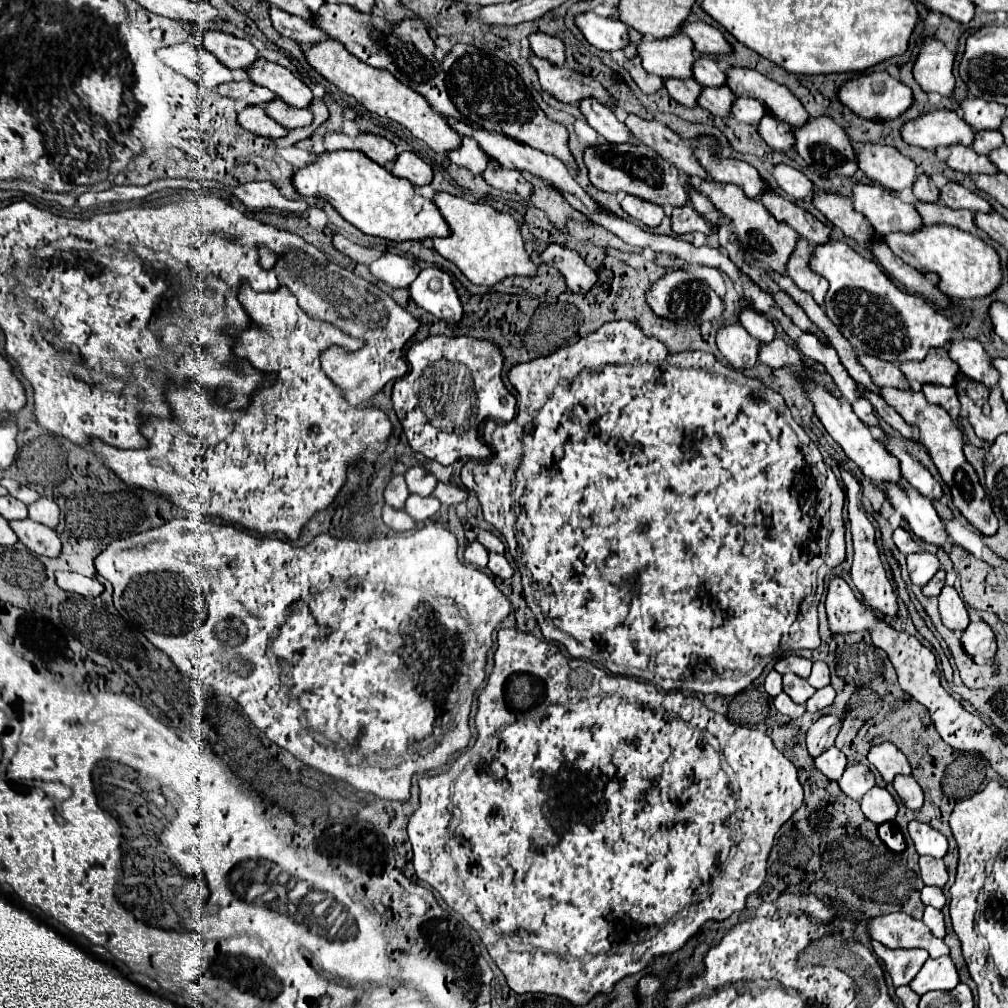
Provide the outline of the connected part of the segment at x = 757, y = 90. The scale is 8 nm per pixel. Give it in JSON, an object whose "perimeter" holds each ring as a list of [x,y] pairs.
{"perimeter":[[[729,67],[725,71],[727,87],[739,97],[757,99],[771,115],[789,123],[791,127],[801,127],[809,115],[795,95],[785,85],[779,85],[755,69]]]}

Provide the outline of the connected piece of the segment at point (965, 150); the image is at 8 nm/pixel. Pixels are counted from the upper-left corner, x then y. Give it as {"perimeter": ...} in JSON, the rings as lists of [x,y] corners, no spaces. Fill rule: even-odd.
{"perimeter":[[[951,145],[947,165],[955,171],[967,173],[971,177],[977,177],[981,173],[997,173],[997,167],[989,161],[987,155],[977,155],[971,147],[965,145]]]}

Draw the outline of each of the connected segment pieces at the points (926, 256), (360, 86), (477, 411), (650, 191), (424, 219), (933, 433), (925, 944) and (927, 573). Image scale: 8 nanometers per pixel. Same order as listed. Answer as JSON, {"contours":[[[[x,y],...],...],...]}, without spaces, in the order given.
{"contours":[[[[935,223],[931,227],[923,225],[919,231],[913,233],[891,233],[885,235],[883,241],[891,247],[891,251],[901,257],[907,265],[917,269],[919,273],[937,273],[939,281],[937,287],[947,297],[957,299],[971,299],[971,297],[985,297],[993,293],[1001,283],[1001,265],[997,251],[981,241],[979,237],[955,229],[945,223]]],[[[325,37],[323,41],[307,47],[303,51],[303,55],[313,69],[317,69],[327,81],[337,85],[343,93],[355,97],[371,113],[377,113],[381,117],[389,117],[389,119],[401,123],[403,127],[407,127],[413,133],[413,137],[425,141],[433,151],[449,153],[451,149],[461,147],[461,137],[449,127],[449,123],[437,111],[431,109],[431,105],[421,95],[403,87],[403,83],[399,83],[389,71],[379,71],[377,67],[367,67],[367,63],[363,63],[361,59],[355,59],[355,55],[351,55],[343,47],[343,43],[339,43],[331,37]]],[[[427,337],[409,348],[407,362],[409,373],[393,385],[393,407],[409,445],[443,465],[457,459],[487,459],[491,451],[479,439],[481,421],[505,415],[511,421],[515,409],[515,397],[499,377],[503,367],[499,347],[473,337]]],[[[599,145],[599,147],[589,147],[585,151],[585,165],[589,169],[589,181],[607,193],[627,193],[641,197],[645,201],[657,203],[661,207],[685,207],[689,203],[689,193],[685,185],[681,183],[679,171],[671,167],[665,159],[661,159],[655,151],[651,151],[645,145]]],[[[331,151],[319,155],[313,165],[297,169],[293,185],[301,195],[329,201],[345,221],[365,235],[389,241],[423,241],[449,235],[447,221],[439,215],[433,201],[417,195],[415,187],[407,179],[395,177],[359,151]]],[[[885,387],[881,391],[883,399],[907,421],[913,423],[915,427],[919,427],[919,439],[923,441],[923,445],[927,447],[933,463],[937,465],[943,481],[949,485],[951,495],[953,495],[953,503],[955,507],[961,511],[961,515],[973,525],[977,527],[983,535],[995,535],[997,533],[997,517],[991,509],[991,503],[977,479],[975,469],[967,463],[965,455],[963,455],[963,433],[961,427],[947,415],[947,411],[943,411],[943,407],[935,407],[933,403],[927,403],[927,399],[923,399],[923,391],[899,391],[893,387]]],[[[889,913],[871,919],[871,937],[889,949],[925,949],[929,955],[943,957],[949,955],[949,947],[943,939],[931,935],[929,927],[913,919],[907,913]]],[[[927,551],[907,555],[907,569],[913,585],[919,585],[919,587],[927,585],[933,579],[933,575],[939,571],[939,567],[941,567],[939,559]]]]}

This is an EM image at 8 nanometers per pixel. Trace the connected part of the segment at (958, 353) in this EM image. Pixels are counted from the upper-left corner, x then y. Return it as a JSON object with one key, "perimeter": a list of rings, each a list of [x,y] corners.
{"perimeter":[[[955,339],[947,347],[951,359],[959,365],[959,369],[979,383],[983,383],[987,389],[997,387],[999,383],[999,371],[991,367],[991,357],[975,339]]]}

